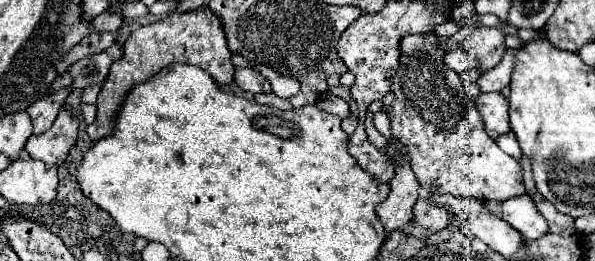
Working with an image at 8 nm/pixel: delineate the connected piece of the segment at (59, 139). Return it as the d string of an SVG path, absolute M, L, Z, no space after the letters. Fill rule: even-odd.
M64 105L48 131L32 135L26 141L26 151L30 153L32 159L40 159L48 163L48 167L52 167L64 163L76 139L78 139L78 119L74 117L72 107Z

